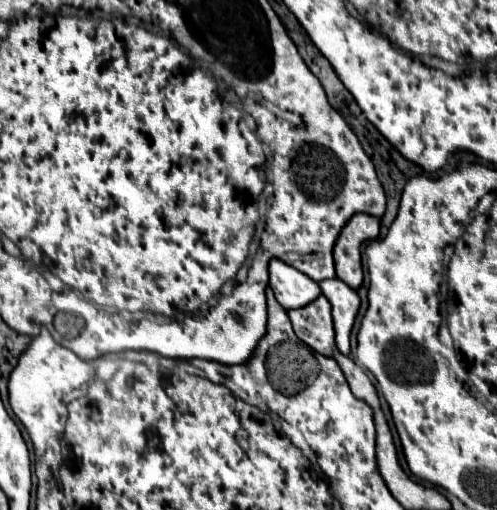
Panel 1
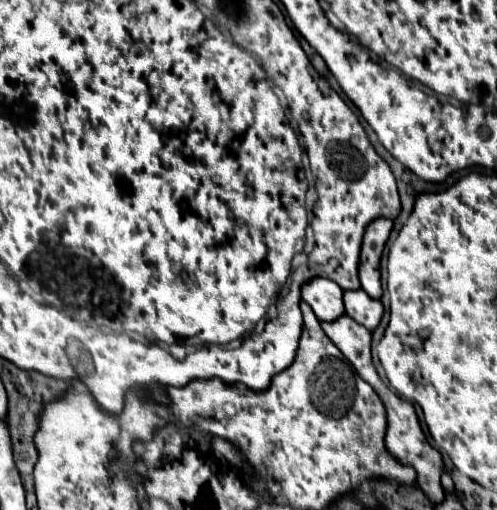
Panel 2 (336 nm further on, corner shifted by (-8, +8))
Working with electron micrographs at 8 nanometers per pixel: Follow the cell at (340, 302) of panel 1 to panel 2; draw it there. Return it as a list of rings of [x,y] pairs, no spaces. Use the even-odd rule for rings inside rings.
[[[347,290],[343,296],[345,314],[355,322],[363,324],[367,330],[375,330],[383,316],[383,304],[367,296],[365,290]]]

